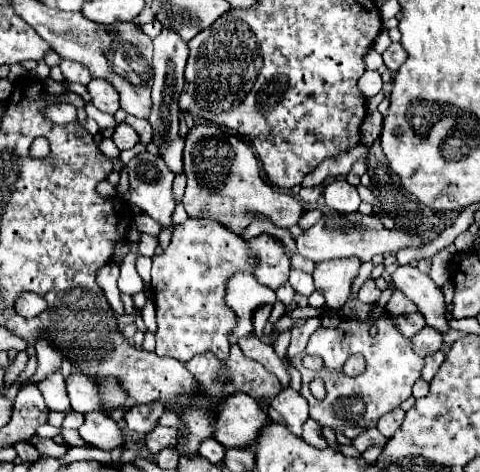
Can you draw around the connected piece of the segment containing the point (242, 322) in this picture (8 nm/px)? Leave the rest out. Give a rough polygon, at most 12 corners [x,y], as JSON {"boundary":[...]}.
{"boundary":[[253,269],[235,271],[225,303],[237,315],[231,337],[253,333],[253,313],[275,303]]}

